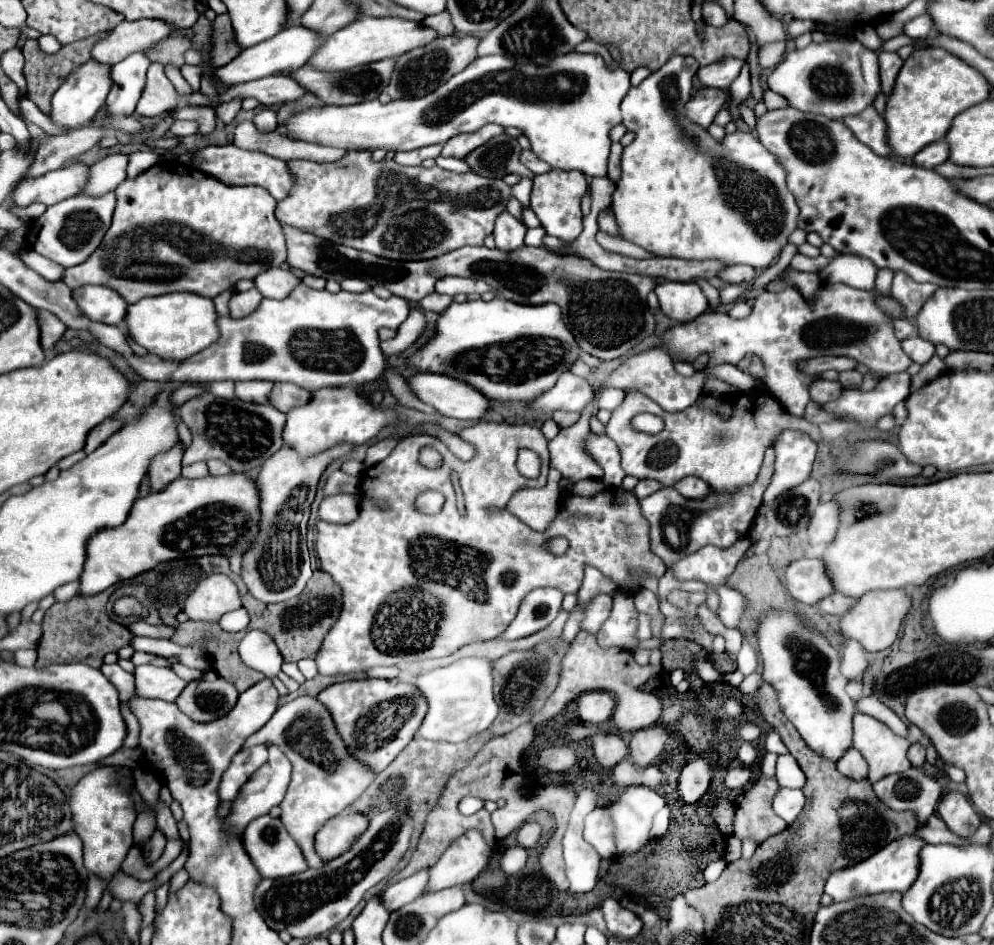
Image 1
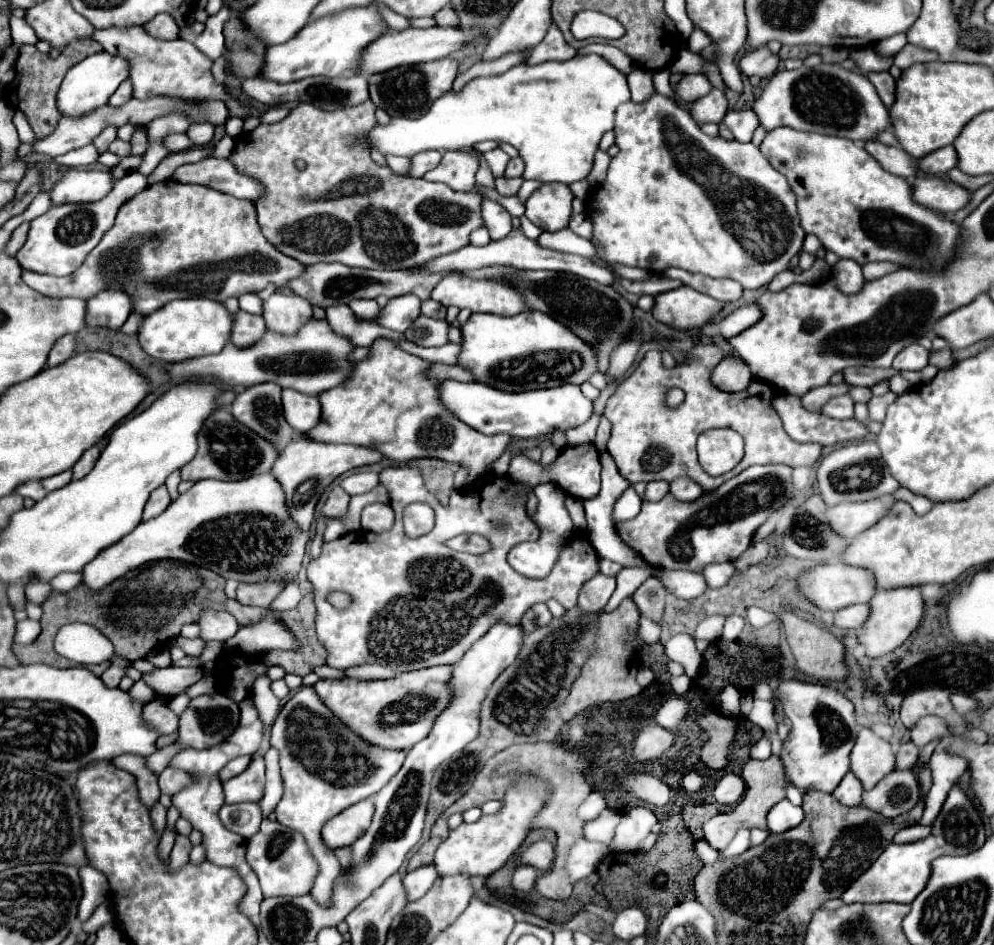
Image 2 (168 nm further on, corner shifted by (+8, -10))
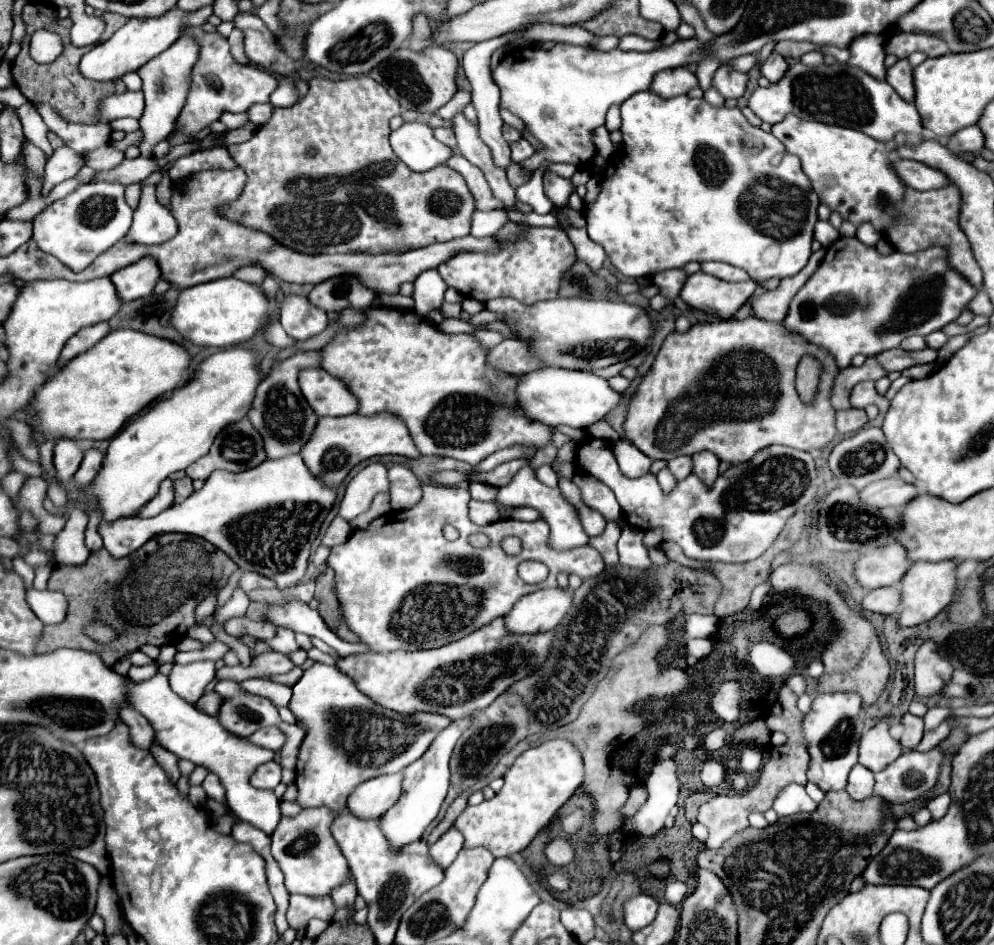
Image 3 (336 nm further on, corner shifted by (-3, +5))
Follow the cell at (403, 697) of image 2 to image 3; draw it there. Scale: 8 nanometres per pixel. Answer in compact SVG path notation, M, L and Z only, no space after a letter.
M498 618L470 636L436 650L354 654L340 658L336 668L350 676L360 692L382 708L392 708L406 716L416 712L436 712L450 720L460 720L490 706L510 684L532 674L546 660L550 644L552 632L510 636L504 630L502 618Z

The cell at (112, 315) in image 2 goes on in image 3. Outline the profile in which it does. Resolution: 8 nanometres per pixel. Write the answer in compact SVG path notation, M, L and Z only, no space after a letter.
M150 256L134 262L126 268L120 268L118 272L114 272L110 276L112 284L116 286L118 298L122 302L132 302L132 300L150 296L158 278L160 278L158 264Z

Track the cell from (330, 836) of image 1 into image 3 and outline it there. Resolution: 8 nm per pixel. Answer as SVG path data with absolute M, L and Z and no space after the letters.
M400 772L366 780L366 784L360 784L348 796L346 804L348 814L366 820L380 818L392 804L396 804L400 796L400 780L402 780Z

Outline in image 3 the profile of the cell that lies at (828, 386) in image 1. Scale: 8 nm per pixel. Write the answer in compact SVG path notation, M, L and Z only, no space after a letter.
M860 382L852 388L850 392L850 404L854 408L866 408L868 404L876 404L880 408L880 412L886 412L888 410L888 400L884 396L880 396L874 388L874 382Z

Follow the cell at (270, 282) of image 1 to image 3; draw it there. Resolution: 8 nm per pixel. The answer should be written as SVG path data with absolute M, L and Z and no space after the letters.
M288 294L280 306L280 322L288 336L294 340L306 340L314 334L320 334L328 326L328 316L306 296Z

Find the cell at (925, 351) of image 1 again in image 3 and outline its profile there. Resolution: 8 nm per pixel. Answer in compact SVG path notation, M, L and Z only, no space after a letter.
M910 336L910 338L904 338L900 346L902 346L904 350L908 350L908 352L912 352L912 350L922 350L922 348L926 348L926 340L924 340L924 336Z

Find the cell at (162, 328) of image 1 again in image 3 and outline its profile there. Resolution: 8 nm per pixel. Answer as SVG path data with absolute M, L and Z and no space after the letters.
M234 276L220 278L182 290L176 312L172 312L172 326L192 344L226 348L252 338L268 318L268 306L270 300L266 300L258 286L246 284Z

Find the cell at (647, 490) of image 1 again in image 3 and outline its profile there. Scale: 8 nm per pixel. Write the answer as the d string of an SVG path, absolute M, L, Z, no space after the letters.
M688 456L674 458L674 460L668 462L668 470L674 474L676 480L682 480L682 478L686 478L692 472L692 460Z

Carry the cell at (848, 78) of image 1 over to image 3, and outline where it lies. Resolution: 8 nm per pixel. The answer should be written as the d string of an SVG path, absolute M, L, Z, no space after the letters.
M802 62L790 64L780 82L766 88L756 88L748 100L748 106L756 112L756 116L770 124L784 120L786 114L796 114L804 120L848 126L882 142L892 140L896 132L922 132L920 114L914 104L900 100L900 96L896 96L896 92L892 92L892 86L884 80L876 80L856 66L838 62L830 66L806 66Z

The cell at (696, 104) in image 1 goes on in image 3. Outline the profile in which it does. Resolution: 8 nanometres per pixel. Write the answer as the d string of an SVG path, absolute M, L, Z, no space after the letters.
M720 66L712 78L712 86L724 98L740 98L746 92L746 80L748 80L746 74L736 72L728 66Z

